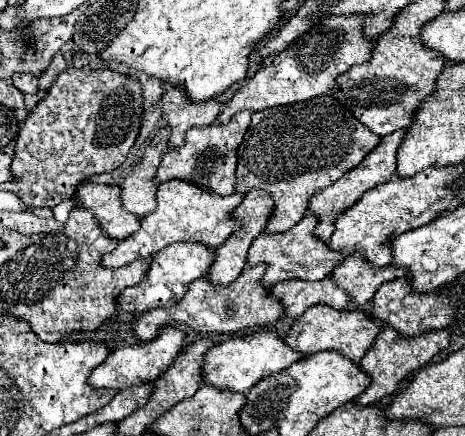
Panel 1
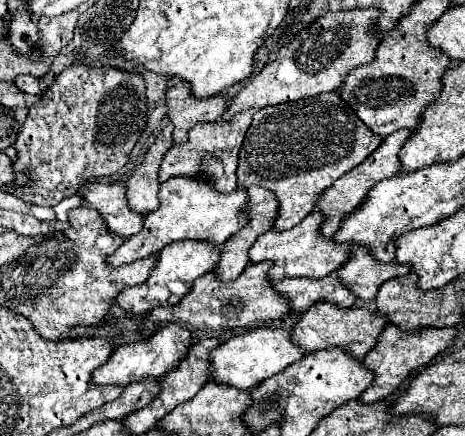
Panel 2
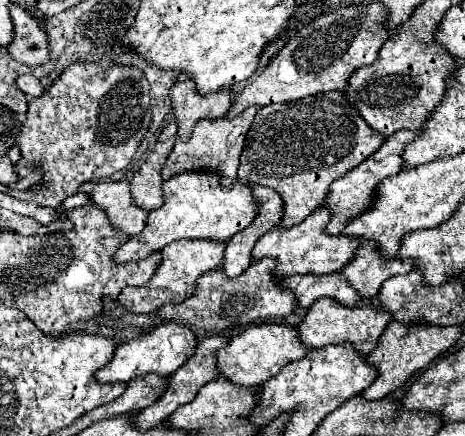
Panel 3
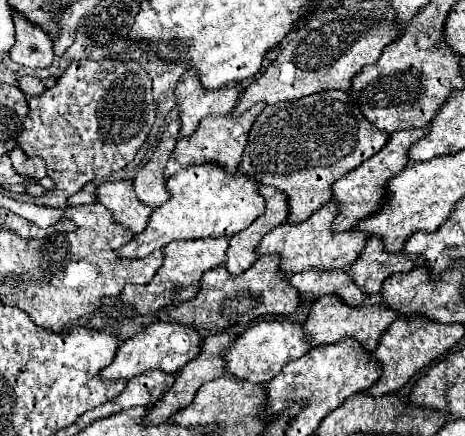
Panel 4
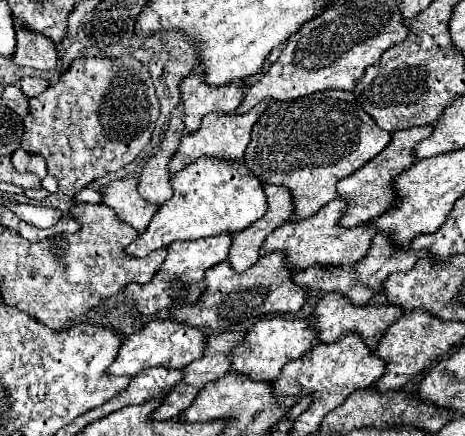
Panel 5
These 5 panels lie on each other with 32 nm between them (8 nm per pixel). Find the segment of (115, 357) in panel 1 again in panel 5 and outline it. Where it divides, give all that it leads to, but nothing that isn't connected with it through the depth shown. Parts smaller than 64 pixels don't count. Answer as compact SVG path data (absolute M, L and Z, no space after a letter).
M150 320L144 324L142 330L128 336L120 346L118 358L110 366L110 374L114 376L136 376L144 368L150 366L170 366L170 368L186 368L190 362L198 360L204 352L206 336L188 324L174 322L174 320Z

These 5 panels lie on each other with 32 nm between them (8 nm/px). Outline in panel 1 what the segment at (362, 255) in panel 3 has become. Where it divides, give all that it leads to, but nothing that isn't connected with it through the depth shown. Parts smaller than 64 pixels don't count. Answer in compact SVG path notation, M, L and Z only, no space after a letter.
M352 252L346 256L346 260L332 272L332 280L340 284L352 296L352 302L356 306L364 306L370 302L376 294L376 290L394 278L406 276L406 268L396 268L396 266L372 266L360 252Z

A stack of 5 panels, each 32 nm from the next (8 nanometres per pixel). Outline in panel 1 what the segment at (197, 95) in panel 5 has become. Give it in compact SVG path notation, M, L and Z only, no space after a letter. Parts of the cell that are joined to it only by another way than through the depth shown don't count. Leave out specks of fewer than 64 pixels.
M170 86L162 96L164 106L164 118L172 126L170 136L170 148L178 148L186 140L186 132L192 126L206 126L212 124L218 114L222 112L222 102L218 100L204 100L204 102L192 102L188 100L184 88Z

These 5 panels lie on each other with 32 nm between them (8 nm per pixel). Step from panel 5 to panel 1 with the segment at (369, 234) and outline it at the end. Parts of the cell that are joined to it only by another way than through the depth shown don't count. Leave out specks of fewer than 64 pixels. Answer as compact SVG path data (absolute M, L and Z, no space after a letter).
M308 214L304 220L300 220L294 228L282 234L260 234L250 250L248 250L248 266L256 264L268 264L268 270L262 278L262 284L272 288L272 284L278 284L280 280L292 280L292 278L302 278L302 280L322 280L326 278L342 260L344 254L338 250L332 250L326 242L314 236L314 228L318 224L318 216Z

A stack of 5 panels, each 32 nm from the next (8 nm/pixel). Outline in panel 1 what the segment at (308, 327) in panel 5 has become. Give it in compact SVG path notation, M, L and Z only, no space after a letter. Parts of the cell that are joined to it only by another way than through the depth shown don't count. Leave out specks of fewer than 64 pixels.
M258 330L242 338L230 338L214 348L208 350L206 362L204 362L204 384L212 384L218 388L228 388L236 392L248 392L258 380L272 376L276 372L282 372L284 368L292 366L302 358L300 352L290 348L274 330Z

